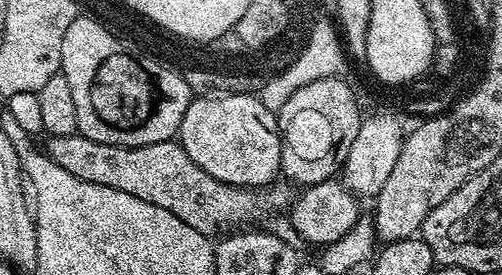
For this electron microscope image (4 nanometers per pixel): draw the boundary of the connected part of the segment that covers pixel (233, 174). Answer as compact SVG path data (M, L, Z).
M221 93L219 95L196 95L193 96L191 103L186 107L186 115L182 115L178 142L186 153L190 155L198 167L212 175L214 179L221 180L222 183L234 185L238 188L259 189L267 187L280 173L280 128L276 122L277 114L271 113L267 107L260 102L259 96L251 93Z

